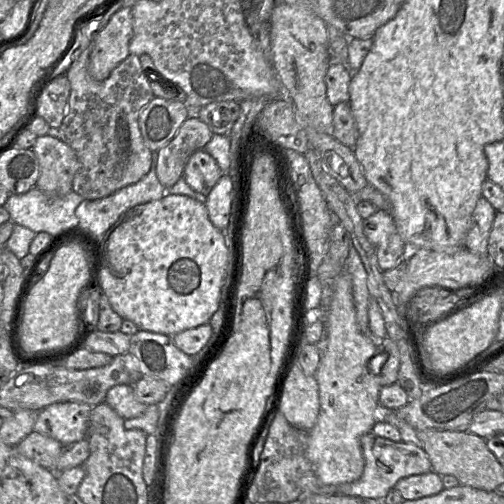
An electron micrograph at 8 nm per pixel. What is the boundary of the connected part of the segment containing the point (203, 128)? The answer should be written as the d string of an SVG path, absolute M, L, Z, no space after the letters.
M191 114L181 125L175 137L157 152L156 175L161 185L172 187L183 177L183 171L192 153L203 149L214 133L196 114Z

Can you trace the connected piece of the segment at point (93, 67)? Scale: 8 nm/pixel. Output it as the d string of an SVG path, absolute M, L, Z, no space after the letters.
M131 7L114 13L98 33L89 57L88 72L94 80L103 81L129 55L133 37Z

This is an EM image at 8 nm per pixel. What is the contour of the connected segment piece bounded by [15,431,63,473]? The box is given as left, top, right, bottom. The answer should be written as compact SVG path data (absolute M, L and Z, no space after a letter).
M32 431L15 447L20 454L56 473L62 446L63 444L56 439Z

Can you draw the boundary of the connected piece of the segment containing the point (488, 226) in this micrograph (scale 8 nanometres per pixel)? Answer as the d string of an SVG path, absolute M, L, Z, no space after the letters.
M481 197L472 215L471 228L463 247L476 255L488 255L489 237L496 216L496 210Z

